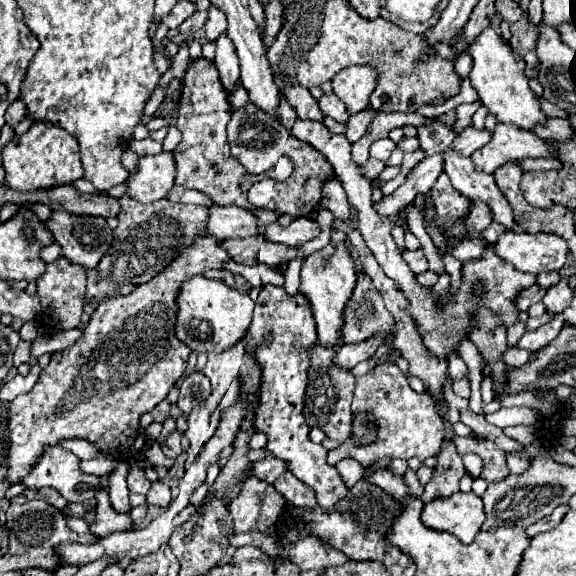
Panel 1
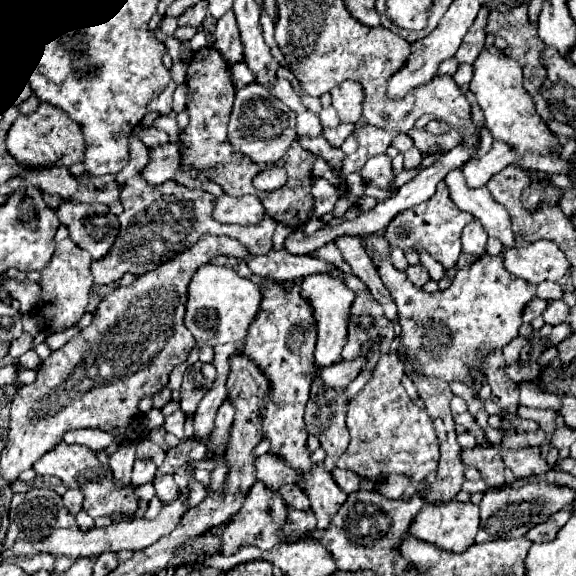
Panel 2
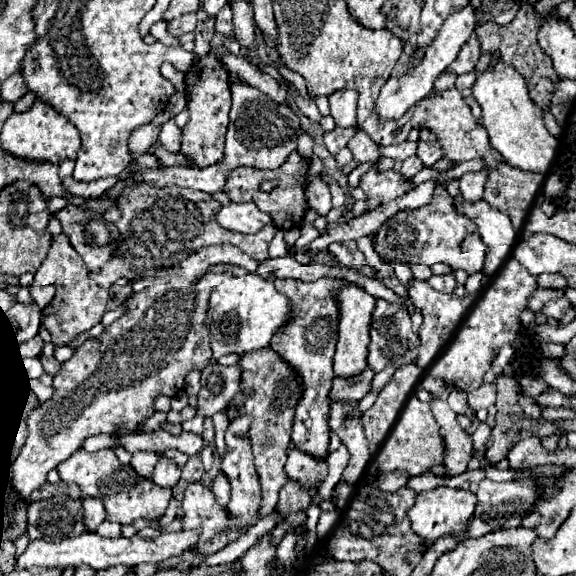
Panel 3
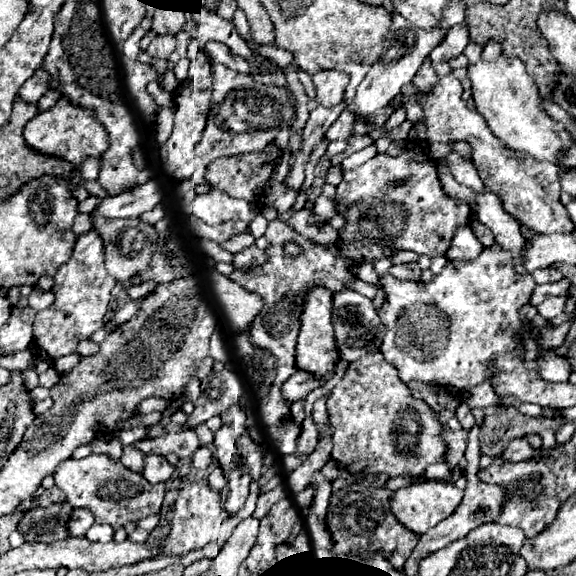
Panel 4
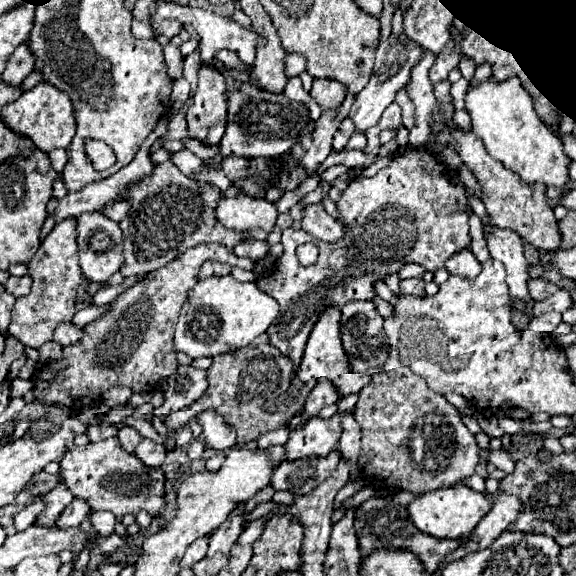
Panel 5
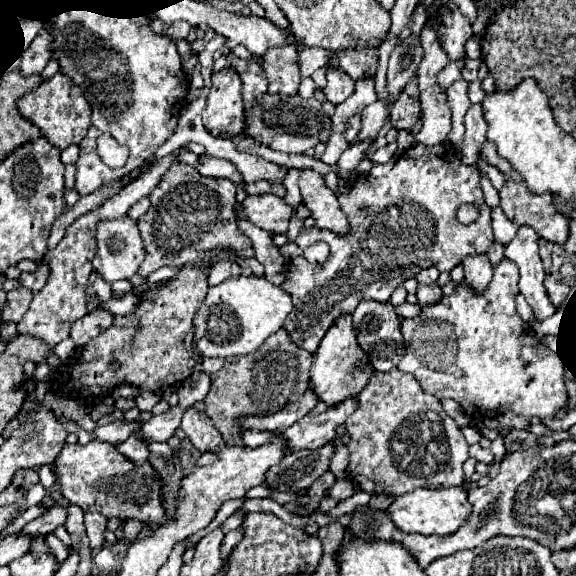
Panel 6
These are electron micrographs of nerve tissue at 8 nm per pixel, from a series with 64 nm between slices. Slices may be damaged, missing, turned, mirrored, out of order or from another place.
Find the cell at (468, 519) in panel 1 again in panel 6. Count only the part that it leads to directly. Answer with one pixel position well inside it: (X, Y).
(440, 512)

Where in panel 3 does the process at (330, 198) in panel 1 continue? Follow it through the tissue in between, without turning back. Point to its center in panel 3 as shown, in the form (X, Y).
(318, 197)

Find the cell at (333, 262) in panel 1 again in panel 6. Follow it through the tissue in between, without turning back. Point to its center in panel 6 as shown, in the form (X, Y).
(340, 368)

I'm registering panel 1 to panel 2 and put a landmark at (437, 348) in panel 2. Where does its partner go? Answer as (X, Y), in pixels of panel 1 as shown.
(440, 336)

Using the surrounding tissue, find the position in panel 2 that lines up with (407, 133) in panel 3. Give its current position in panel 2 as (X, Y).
(408, 126)

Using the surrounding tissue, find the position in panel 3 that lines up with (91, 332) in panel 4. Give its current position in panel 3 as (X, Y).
(94, 322)

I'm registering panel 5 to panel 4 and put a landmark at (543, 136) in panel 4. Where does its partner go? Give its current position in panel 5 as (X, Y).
(536, 150)

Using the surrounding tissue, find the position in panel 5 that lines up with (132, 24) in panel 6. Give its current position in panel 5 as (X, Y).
(119, 25)

